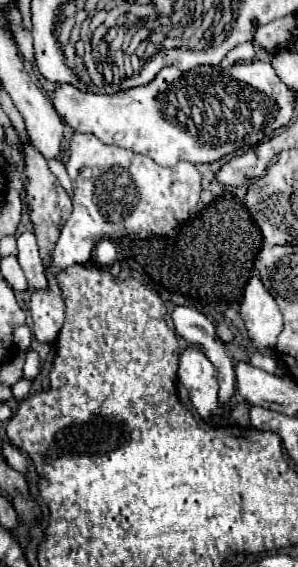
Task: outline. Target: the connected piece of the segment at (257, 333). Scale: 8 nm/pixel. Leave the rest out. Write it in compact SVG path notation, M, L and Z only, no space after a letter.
M252 277L248 281L240 303L240 315L250 343L258 351L276 347L276 339L282 331L282 313L272 295L260 283L260 277Z

